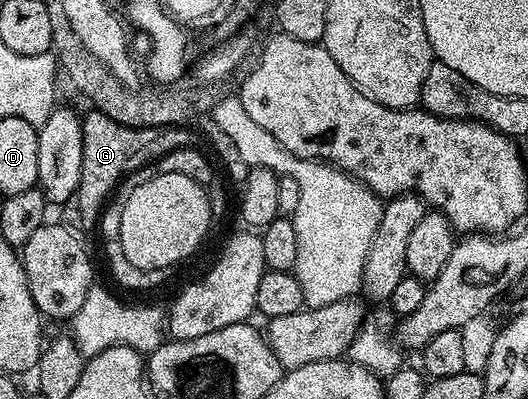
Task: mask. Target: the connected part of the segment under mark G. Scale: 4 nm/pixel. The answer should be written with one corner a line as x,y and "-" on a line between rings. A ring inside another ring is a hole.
95,109
83,112
82,125
82,177
74,196
80,213
80,221
86,227
95,228
100,221
100,213
111,200
113,191
130,173
143,171
157,159
174,153
174,149
196,147
196,135
187,131
184,125
170,127
131,127
122,125
106,113

